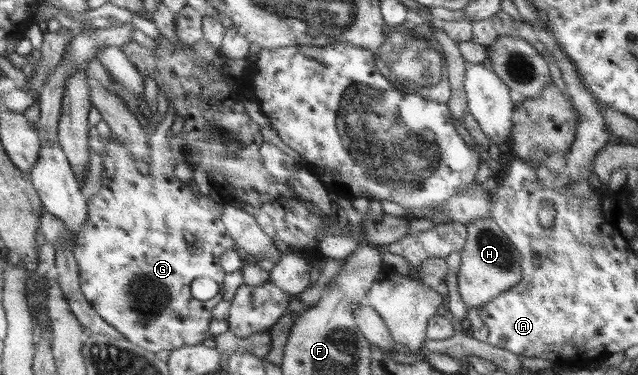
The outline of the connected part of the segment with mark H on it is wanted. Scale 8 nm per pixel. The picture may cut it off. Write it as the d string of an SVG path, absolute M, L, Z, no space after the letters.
M480 218L467 226L467 239L461 251L461 265L455 273L458 294L467 308L479 308L510 290L522 280L521 254L492 218Z

